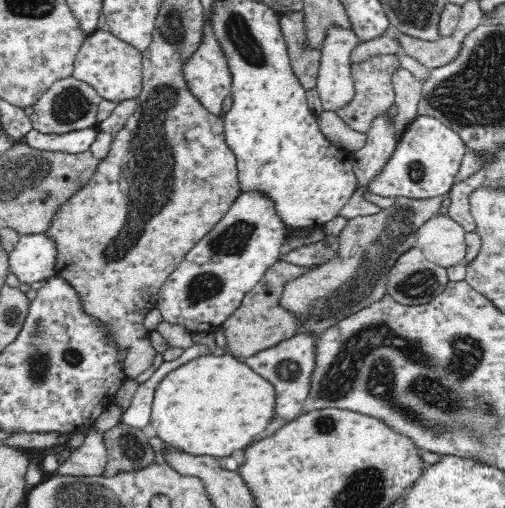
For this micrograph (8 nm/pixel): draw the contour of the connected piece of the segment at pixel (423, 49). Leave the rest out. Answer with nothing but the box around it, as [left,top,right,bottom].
[383,25,461,69]

